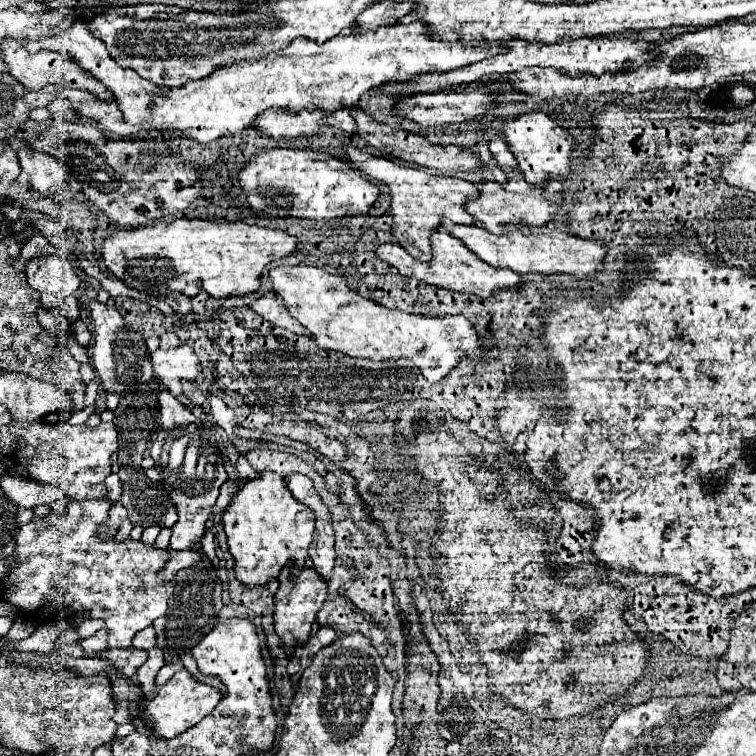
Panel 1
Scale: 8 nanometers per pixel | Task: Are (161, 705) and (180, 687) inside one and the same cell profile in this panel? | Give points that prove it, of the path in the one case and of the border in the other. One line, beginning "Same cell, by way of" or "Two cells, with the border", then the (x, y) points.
Same cell, by way of (172, 699)

